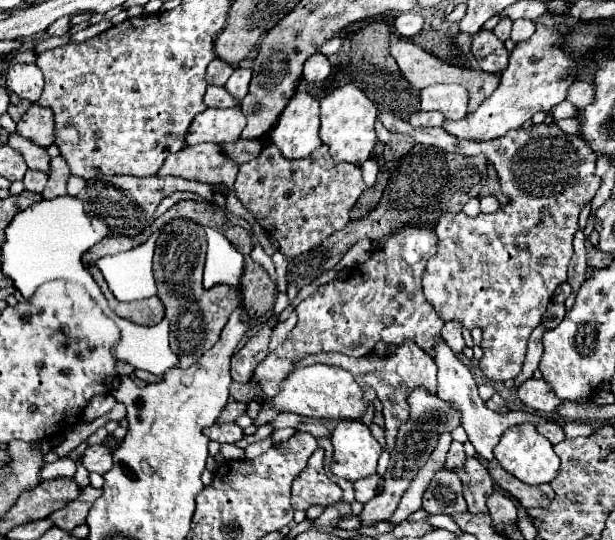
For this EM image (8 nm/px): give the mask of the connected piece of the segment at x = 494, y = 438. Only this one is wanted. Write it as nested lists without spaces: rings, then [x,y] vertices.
[[[438,340],[436,342],[436,364],[438,364],[438,390],[436,394],[450,402],[452,406],[456,406],[460,412],[462,412],[462,428],[466,430],[468,434],[468,440],[472,442],[472,446],[476,448],[476,452],[484,458],[484,460],[492,460],[494,458],[494,452],[492,448],[500,442],[500,436],[504,434],[504,430],[508,430],[510,426],[514,424],[520,424],[520,422],[532,422],[532,424],[542,424],[550,418],[546,416],[540,416],[540,414],[530,414],[530,412],[508,412],[508,414],[498,414],[490,408],[486,408],[484,400],[478,396],[478,388],[476,388],[476,382],[470,374],[470,370],[462,364],[462,360],[446,346],[444,340]]]

